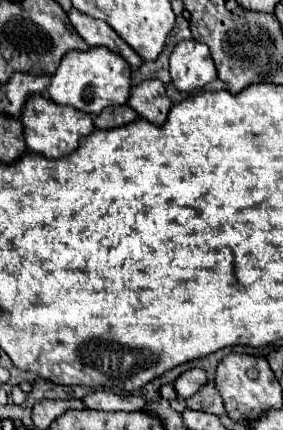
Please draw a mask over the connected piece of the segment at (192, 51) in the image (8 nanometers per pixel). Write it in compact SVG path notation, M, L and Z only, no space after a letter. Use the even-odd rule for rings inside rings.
M194 39L180 41L170 55L170 75L172 85L186 95L196 93L210 81L216 79L216 67L212 63L210 51L204 43Z

